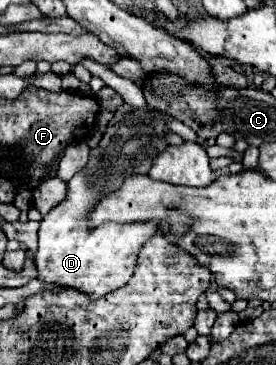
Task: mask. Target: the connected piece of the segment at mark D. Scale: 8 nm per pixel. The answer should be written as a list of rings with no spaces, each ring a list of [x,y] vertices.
[[[121,104],[113,112],[109,130],[103,134],[99,146],[89,152],[87,166],[67,182],[67,198],[41,220],[39,250],[35,254],[41,280],[87,292],[93,298],[101,298],[129,282],[137,264],[137,254],[157,232],[157,222],[103,222],[99,228],[89,228],[91,214],[97,202],[105,194],[119,190],[127,176],[149,172],[153,158],[169,146],[167,134],[169,124],[165,122],[165,112],[153,108],[135,110],[129,104]]]

